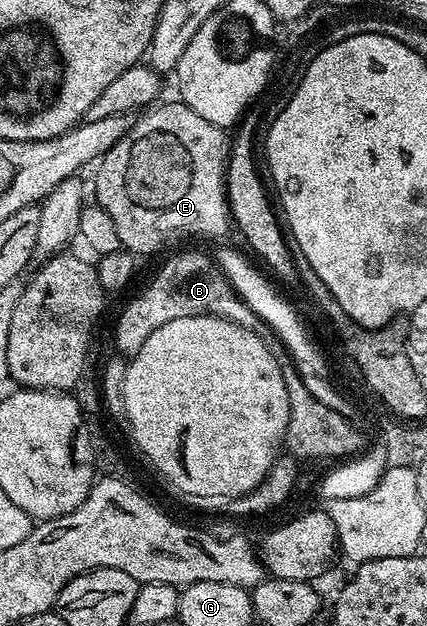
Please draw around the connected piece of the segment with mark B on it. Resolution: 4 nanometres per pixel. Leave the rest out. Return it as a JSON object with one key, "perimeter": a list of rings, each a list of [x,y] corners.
{"perimeter":[[[181,252],[173,256],[153,276],[153,281],[125,304],[129,312],[183,312],[186,316],[218,316],[227,322],[235,322],[257,333],[267,350],[281,368],[283,382],[287,386],[289,399],[289,425],[285,431],[284,447],[289,448],[293,456],[301,460],[317,460],[322,456],[331,462],[341,462],[362,451],[361,436],[353,429],[353,420],[348,415],[337,413],[329,406],[319,402],[315,395],[303,384],[299,370],[293,365],[291,354],[276,333],[272,331],[247,306],[247,302],[233,289],[231,282],[221,272],[220,266],[212,255],[204,256],[201,252]]]}

